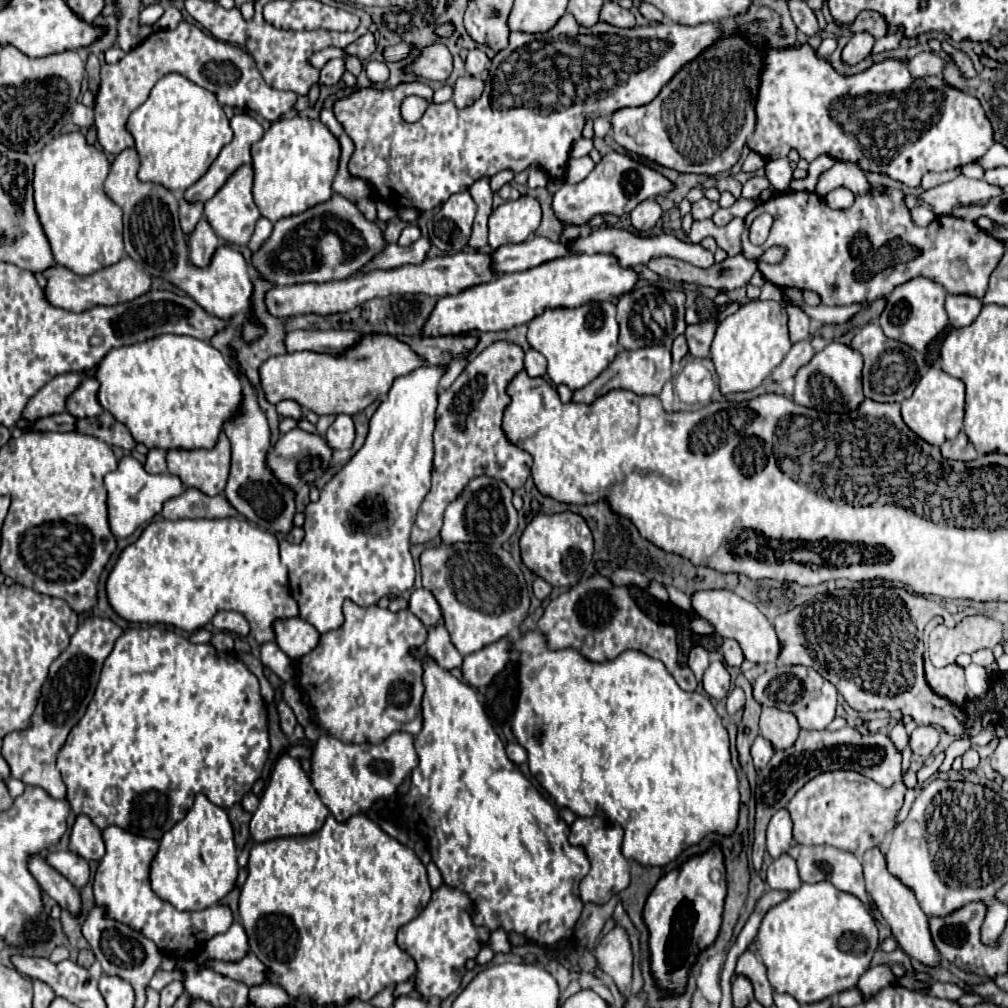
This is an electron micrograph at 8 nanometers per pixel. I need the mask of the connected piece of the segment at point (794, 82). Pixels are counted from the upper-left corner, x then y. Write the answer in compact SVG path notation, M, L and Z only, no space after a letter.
M734 28L730 34L742 36L762 54L764 66L754 106L756 130L748 138L748 148L762 158L786 158L788 152L796 148L808 162L826 154L840 162L860 162L862 170L886 174L906 186L920 186L920 178L926 172L944 172L970 164L984 156L994 144L990 122L986 120L982 104L978 104L974 96L946 84L942 76L926 76L924 80L912 78L906 60L888 58L872 64L860 74L842 76L830 66L830 60L820 58L808 44L778 50L770 46L766 36L754 34L748 28Z

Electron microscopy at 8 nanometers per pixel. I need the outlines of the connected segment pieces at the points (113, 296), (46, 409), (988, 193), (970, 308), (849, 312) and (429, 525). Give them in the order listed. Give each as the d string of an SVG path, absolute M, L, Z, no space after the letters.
M124 256L116 264L106 266L88 276L78 276L64 266L50 266L42 272L42 276L46 278L46 288L44 288L46 300L52 306L64 308L70 312L84 312L84 310L94 308L96 304L114 306L114 304L120 304L120 300L132 300L150 290L150 276L144 274L130 256Z
M94 370L86 372L86 374L62 374L56 376L54 380L50 380L44 388L40 388L26 404L24 412L22 412L22 420L34 422L58 412L64 412L64 404L66 404L66 396L70 396L70 392L74 392L74 388L78 388L78 384L86 378L86 376L94 376Z
M960 174L952 182L946 182L942 186L936 186L932 190L926 190L920 198L924 198L932 208L936 216L952 214L954 206L968 206L968 204L978 204L986 202L994 196L1000 196L1004 190L1000 186L988 184L986 180L974 180L966 178Z
M948 294L946 298L946 312L949 324L954 328L964 328L970 326L982 310L982 302L970 296L952 296Z
M802 300L796 302L796 304L802 306L812 320L820 320L824 324L844 324L844 322L848 322L860 310L860 304L852 304L850 308L846 308L846 306L842 306L842 308L826 308L826 306L810 308Z
M492 342L486 350L482 350L456 378L456 382L450 386L450 390L440 392L438 396L438 410L436 410L436 432L434 432L434 468L432 468L432 488L428 496L424 498L410 540L412 544L426 544L432 538L440 534L442 528L442 514L446 506L458 498L458 494L464 490L464 486L478 476L490 476L506 482L512 490L520 488L526 478L530 476L530 464L532 458L528 452L520 450L518 446L512 446L504 432L502 432L502 412L506 404L510 404L510 398L506 396L506 384L524 368L524 350L518 344L512 342Z

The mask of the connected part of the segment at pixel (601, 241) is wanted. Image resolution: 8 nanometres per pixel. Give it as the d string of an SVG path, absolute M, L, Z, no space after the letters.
M602 226L592 230L590 236L586 238L576 238L578 240L578 252L584 254L594 254L594 252L606 252L606 254L614 254L618 256L618 262L622 266L636 266L636 264L648 264L652 258L678 258L684 262L690 262L698 268L708 268L710 264L714 264L714 254L708 252L706 248L702 248L700 244L694 242L686 242L676 238L674 234L660 234L660 236L642 236L642 234L634 234L628 230L620 230L614 226Z

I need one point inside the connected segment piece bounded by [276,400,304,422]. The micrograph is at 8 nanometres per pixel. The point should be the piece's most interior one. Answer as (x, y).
(286, 408)

